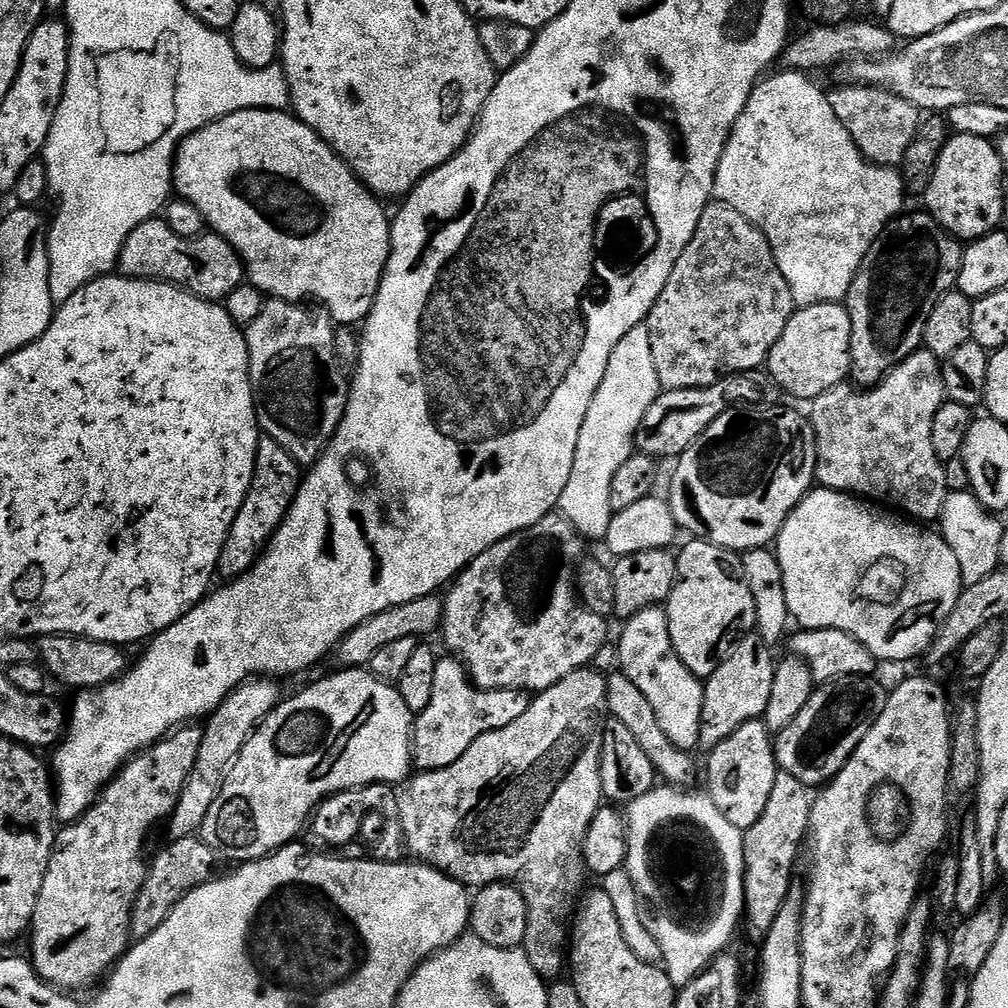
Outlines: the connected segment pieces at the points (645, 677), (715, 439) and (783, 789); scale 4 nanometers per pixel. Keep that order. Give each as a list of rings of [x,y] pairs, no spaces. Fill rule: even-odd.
[[[663,607],[647,608],[637,616],[630,617],[623,625],[624,633],[620,636],[620,652],[618,651],[618,664],[624,675],[646,694],[646,702],[654,709],[658,718],[658,726],[666,730],[666,738],[682,751],[691,753],[700,743],[700,727],[702,726],[702,702],[704,701],[704,685],[701,677],[694,675],[686,666],[682,666],[682,658],[674,654],[674,646],[670,642],[668,629],[668,613]]]
[[[729,410],[723,412],[719,418],[712,423],[711,428],[707,428],[703,436],[684,451],[675,461],[676,469],[672,472],[672,485],[668,488],[666,503],[672,509],[672,517],[676,520],[677,529],[684,528],[689,533],[689,537],[698,540],[709,540],[714,546],[729,548],[731,552],[743,554],[752,552],[756,548],[768,548],[780,535],[782,526],[786,522],[788,515],[803,502],[804,497],[812,491],[816,480],[816,431],[812,428],[812,421],[807,415],[800,412],[780,412],[776,420],[772,416],[764,416],[761,420],[755,420],[752,416],[739,416],[739,411]]]
[[[777,771],[774,778],[774,790],[766,802],[766,810],[762,810],[762,818],[754,822],[744,832],[744,902],[742,916],[748,919],[748,932],[756,939],[763,941],[764,935],[774,926],[774,918],[778,918],[778,910],[782,910],[782,902],[786,902],[786,894],[794,887],[792,871],[796,868],[796,859],[801,859],[802,845],[805,843],[810,818],[812,817],[812,801],[814,799],[809,785],[798,782],[794,774]]]

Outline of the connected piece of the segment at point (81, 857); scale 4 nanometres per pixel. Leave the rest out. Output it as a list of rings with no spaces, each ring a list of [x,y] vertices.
[[[184,726],[173,731],[164,737],[163,740],[153,744],[151,748],[133,755],[128,763],[112,777],[109,784],[104,785],[104,791],[96,798],[95,804],[75,822],[68,822],[57,831],[56,847],[50,858],[50,866],[46,866],[46,878],[42,878],[42,894],[38,894],[38,906],[34,906],[34,914],[30,925],[30,937],[32,936],[32,956],[30,963],[40,977],[53,988],[61,990],[76,990],[72,988],[88,988],[96,979],[99,981],[119,961],[120,957],[128,951],[130,947],[130,933],[132,931],[132,908],[136,905],[136,899],[140,893],[140,888],[144,885],[144,880],[148,877],[149,865],[144,864],[144,839],[148,836],[148,831],[155,826],[159,820],[167,821],[172,812],[178,806],[180,792],[186,786],[190,772],[194,769],[195,758],[198,757],[199,746],[202,744],[203,734],[199,727]]]

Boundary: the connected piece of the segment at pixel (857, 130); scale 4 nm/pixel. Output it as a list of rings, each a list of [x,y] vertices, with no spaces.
[[[839,87],[828,92],[828,101],[830,106],[834,106],[834,114],[838,114],[842,126],[846,126],[861,154],[874,164],[900,166],[910,149],[910,142],[914,142],[921,109],[893,92],[887,92],[885,88]]]

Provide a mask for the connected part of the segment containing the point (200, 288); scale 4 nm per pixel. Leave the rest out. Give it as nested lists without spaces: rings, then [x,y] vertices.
[[[153,218],[140,225],[128,242],[122,246],[120,263],[118,265],[119,275],[129,276],[132,280],[158,280],[162,284],[173,284],[176,288],[183,288],[185,292],[199,296],[201,300],[223,302],[227,300],[230,293],[245,283],[246,269],[240,255],[232,249],[230,242],[226,242],[221,236],[205,234],[196,240],[178,238],[174,230],[163,218]]]

